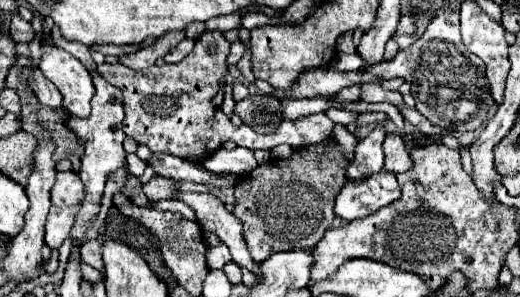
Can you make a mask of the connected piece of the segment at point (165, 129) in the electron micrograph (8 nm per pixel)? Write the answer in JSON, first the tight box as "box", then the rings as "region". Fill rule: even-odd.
{"box":[97,31,333,161],"region":[[[207,31],[197,41],[193,51],[175,65],[163,67],[147,67],[141,71],[133,71],[121,63],[115,65],[99,65],[97,71],[103,79],[123,91],[123,107],[125,121],[123,131],[127,137],[135,139],[141,145],[147,145],[153,153],[171,153],[187,161],[201,161],[203,155],[217,151],[227,139],[233,139],[239,147],[245,149],[273,149],[279,143],[287,143],[291,147],[301,147],[307,143],[319,143],[327,139],[333,131],[333,121],[325,113],[309,115],[297,121],[283,121],[277,133],[259,135],[251,127],[233,127],[229,117],[211,103],[211,99],[219,91],[219,81],[227,75],[227,51],[231,43],[223,37],[223,31]],[[209,45],[215,45],[215,51],[209,51]]]}

